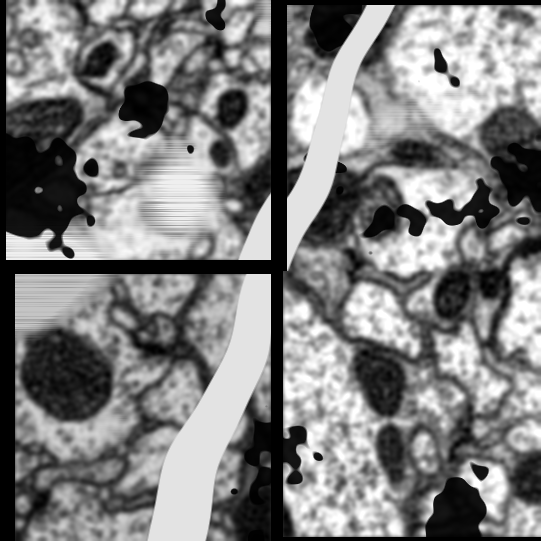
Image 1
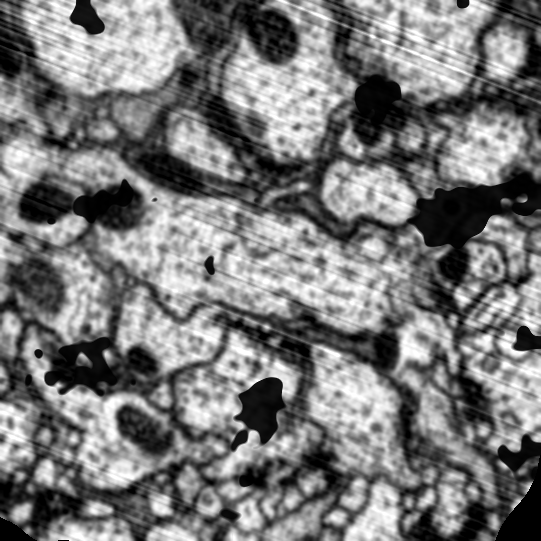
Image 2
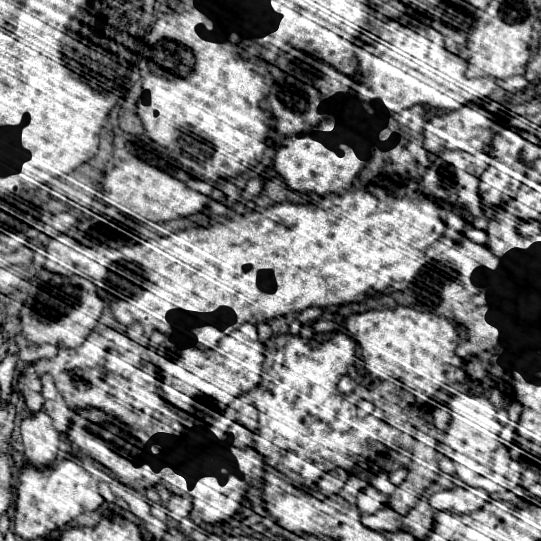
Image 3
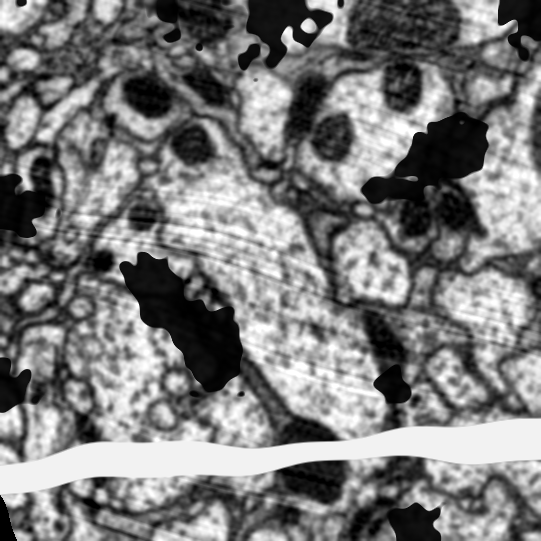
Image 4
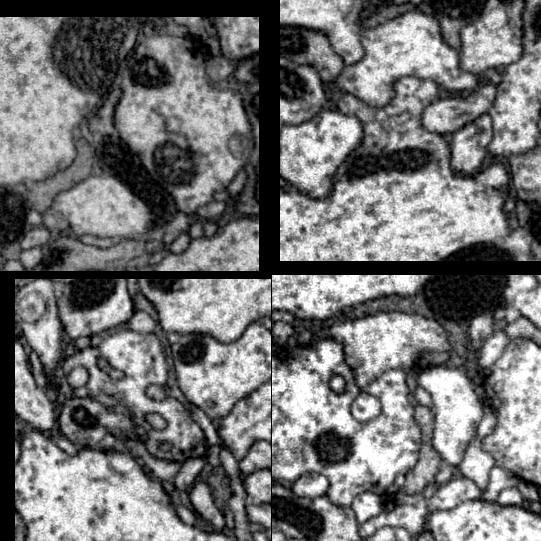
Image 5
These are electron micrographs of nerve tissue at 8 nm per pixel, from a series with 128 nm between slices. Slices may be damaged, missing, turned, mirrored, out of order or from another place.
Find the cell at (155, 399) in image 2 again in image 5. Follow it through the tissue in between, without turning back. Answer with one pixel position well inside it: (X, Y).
(262, 456)

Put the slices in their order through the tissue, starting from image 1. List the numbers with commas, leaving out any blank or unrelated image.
1, 5, 4, 3, 2

